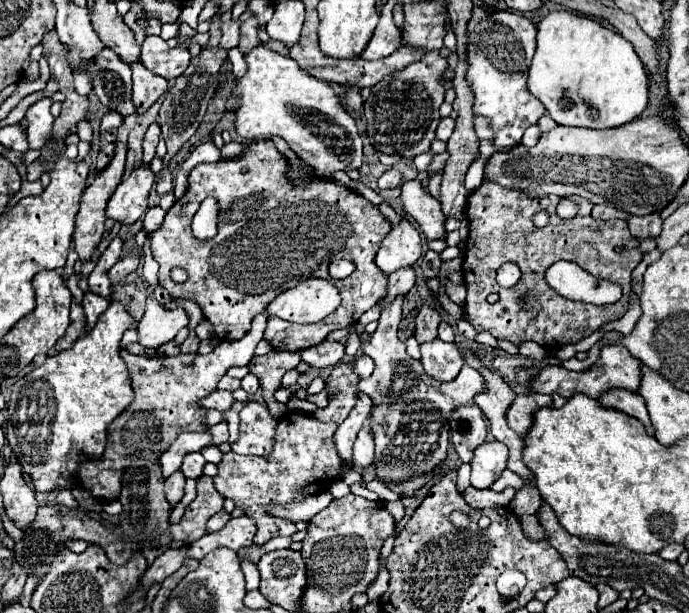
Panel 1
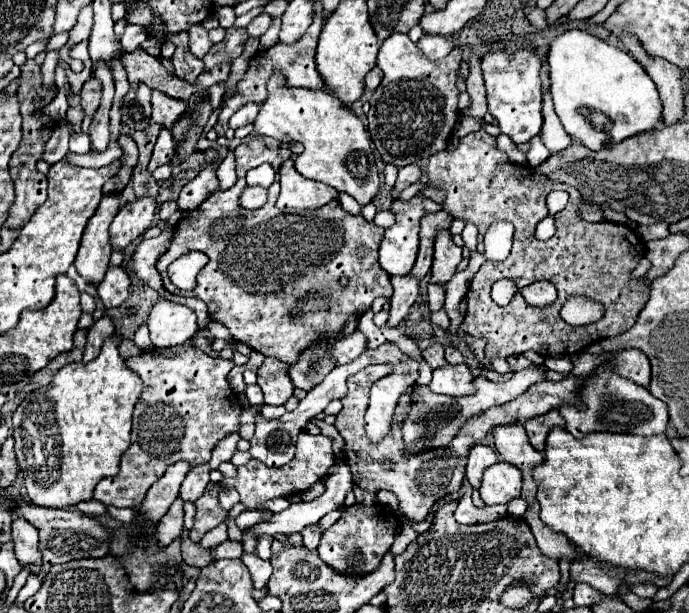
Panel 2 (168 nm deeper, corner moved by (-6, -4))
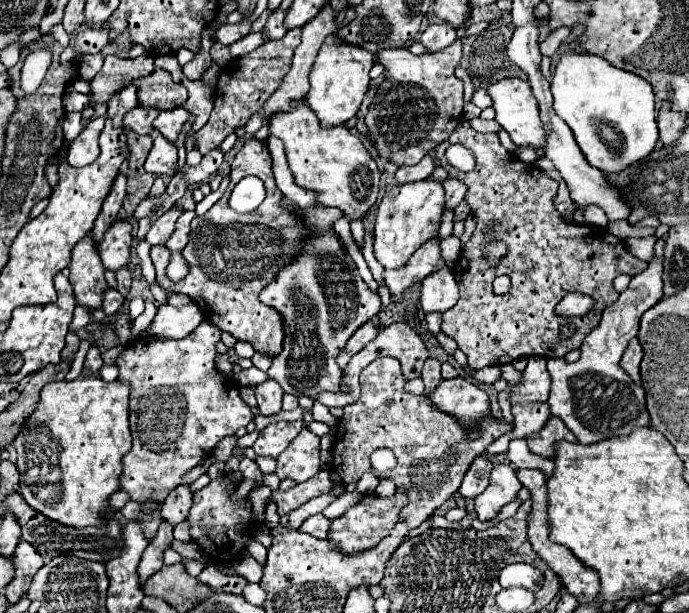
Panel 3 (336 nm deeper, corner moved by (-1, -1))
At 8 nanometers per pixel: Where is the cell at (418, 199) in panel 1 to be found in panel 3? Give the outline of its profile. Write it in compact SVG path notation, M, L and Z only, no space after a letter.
M441 267L439 271L427 275L421 287L421 307L425 313L429 311L447 311L459 299L459 287L451 267Z

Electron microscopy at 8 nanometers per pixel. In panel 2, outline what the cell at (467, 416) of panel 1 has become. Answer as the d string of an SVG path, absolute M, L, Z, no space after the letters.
M476 444L472 450L470 450L470 456L468 456L468 466L466 466L466 480L470 482L472 488L480 488L480 482L482 482L482 472L484 468L492 466L498 462L498 454L488 448L488 446L482 446L482 444Z

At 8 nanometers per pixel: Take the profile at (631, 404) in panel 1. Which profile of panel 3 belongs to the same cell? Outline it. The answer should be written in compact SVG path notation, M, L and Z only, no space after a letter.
M657 239L653 261L645 271L633 275L621 297L603 311L601 323L585 337L581 357L575 363L565 363L565 359L547 361L547 369L553 379L547 401L551 415L559 417L579 443L597 443L607 437L629 435L637 427L649 427L645 391L627 377L627 373L619 367L619 359L629 341L637 337L639 317L663 297L663 251L665 241Z

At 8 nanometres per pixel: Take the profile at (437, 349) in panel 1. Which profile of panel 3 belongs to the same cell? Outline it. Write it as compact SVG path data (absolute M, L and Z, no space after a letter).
M465 377L441 379L429 397L439 409L455 415L463 427L475 427L477 419L489 413L487 393Z

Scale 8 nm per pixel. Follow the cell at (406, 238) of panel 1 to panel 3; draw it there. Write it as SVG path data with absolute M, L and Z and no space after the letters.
M423 179L389 189L377 209L375 219L375 257L385 269L403 267L409 257L431 237L437 235L441 213L445 205L445 191L439 181Z

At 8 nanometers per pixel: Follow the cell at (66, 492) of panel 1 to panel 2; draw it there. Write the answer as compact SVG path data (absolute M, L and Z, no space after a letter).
M88 500L88 502L82 502L82 504L78 504L76 506L80 512L84 512L84 514L90 514L90 516L102 516L102 514L108 514L108 506L106 504L102 504L102 502L98 502L98 500Z

